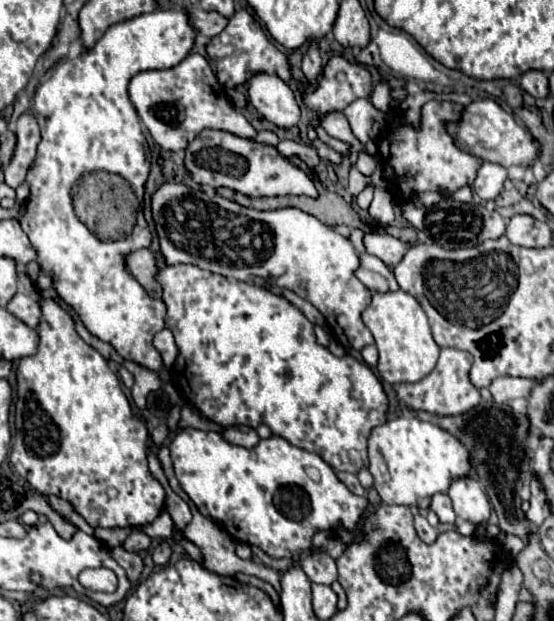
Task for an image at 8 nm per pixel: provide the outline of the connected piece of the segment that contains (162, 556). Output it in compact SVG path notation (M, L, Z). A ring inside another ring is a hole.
M167 541L159 543L159 545L155 547L155 551L153 551L153 563L155 563L155 565L165 565L165 563L169 561L169 557L171 557L171 547L169 547L169 543L167 543Z

